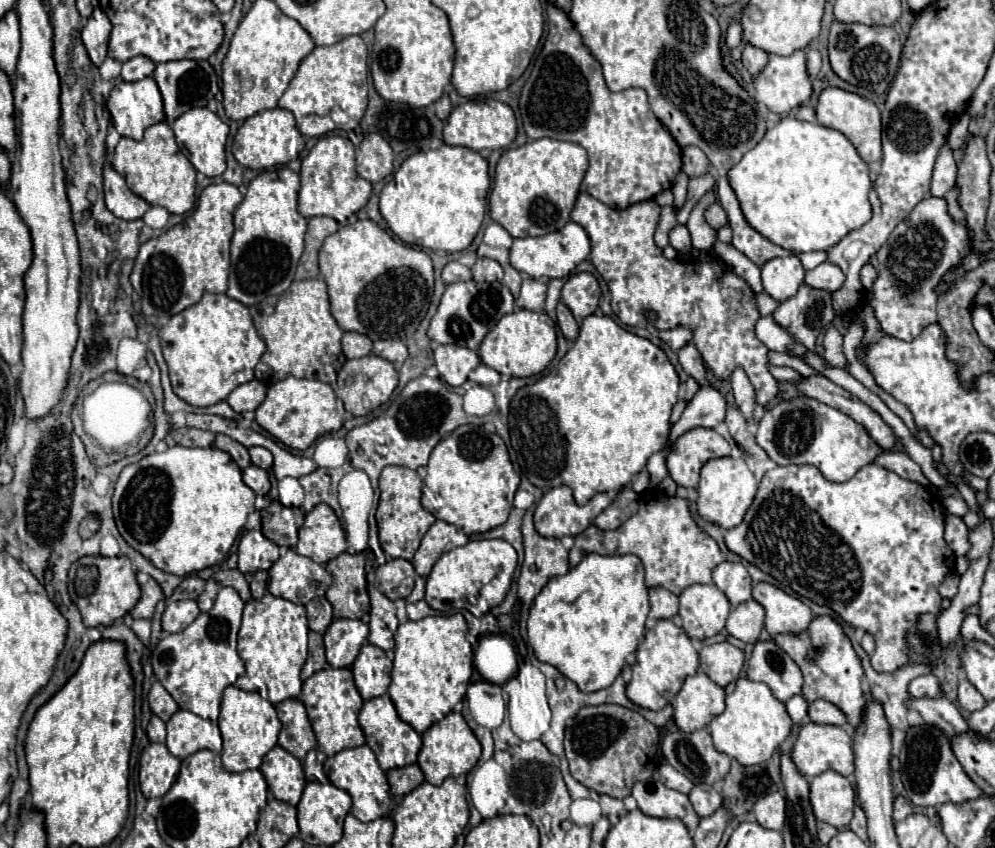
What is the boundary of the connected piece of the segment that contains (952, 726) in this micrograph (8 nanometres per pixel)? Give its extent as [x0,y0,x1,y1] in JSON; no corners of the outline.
[906,698,968,736]

